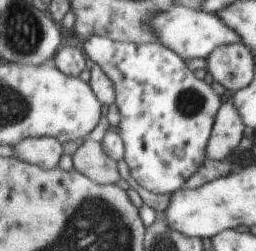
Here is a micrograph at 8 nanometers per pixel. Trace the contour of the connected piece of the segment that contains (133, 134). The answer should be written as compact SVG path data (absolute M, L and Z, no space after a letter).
M93 35L83 40L82 50L87 54L87 58L99 66L105 73L105 76L114 84L115 104L119 110L119 134L124 142L124 157L129 167L131 176L140 184L145 190L153 192L153 194L167 194L167 192L175 192L182 188L183 183L195 174L201 165L206 161L206 146L211 136L212 126L215 122L215 115L222 105L221 98L213 91L210 84L197 78L193 71L186 66L186 61L179 58L172 50L165 48L163 45L155 43L121 43L111 40L107 37L100 37Z

